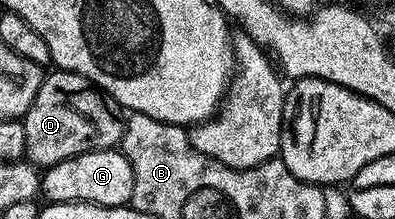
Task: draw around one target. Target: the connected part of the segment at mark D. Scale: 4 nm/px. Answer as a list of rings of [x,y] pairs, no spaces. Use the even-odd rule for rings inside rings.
[[[53,72],[45,74],[36,99],[32,99],[32,107],[28,107],[26,116],[21,118],[26,140],[25,160],[35,167],[49,167],[81,153],[121,146],[126,117],[118,101],[84,75]],[[82,97],[90,97],[90,105],[82,101]]]

